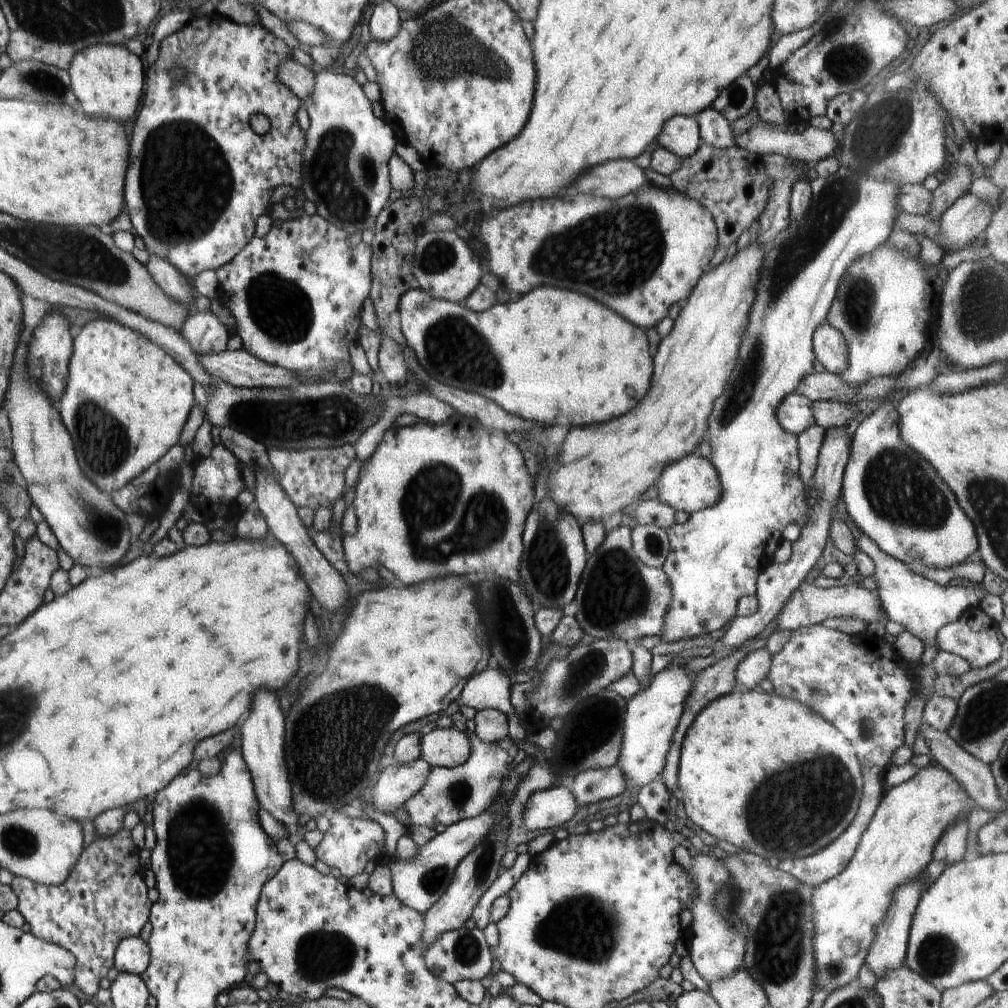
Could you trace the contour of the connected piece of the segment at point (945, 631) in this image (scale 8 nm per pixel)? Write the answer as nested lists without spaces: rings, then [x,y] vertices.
[[[978,605],[968,607],[956,622],[942,626],[936,634],[936,647],[940,651],[954,653],[964,658],[971,668],[984,668],[996,662],[1002,654],[1002,643],[998,640],[998,632],[992,629],[994,621]]]

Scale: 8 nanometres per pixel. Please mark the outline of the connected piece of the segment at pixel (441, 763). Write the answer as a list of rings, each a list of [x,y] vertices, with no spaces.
[[[451,726],[421,734],[420,750],[420,758],[426,760],[431,767],[454,768],[468,760],[472,748],[468,733]]]

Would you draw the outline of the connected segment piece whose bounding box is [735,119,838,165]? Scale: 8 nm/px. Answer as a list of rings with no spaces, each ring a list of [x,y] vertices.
[[[760,119],[760,122],[750,128],[748,132],[744,134],[738,134],[735,136],[735,142],[741,149],[748,152],[758,154],[780,154],[784,158],[794,158],[798,162],[807,163],[813,165],[823,158],[828,158],[834,154],[834,150],[838,145],[838,138],[836,138],[831,129],[819,129],[812,126],[807,126],[802,132],[788,132],[787,128],[770,128],[766,126],[764,121]]]

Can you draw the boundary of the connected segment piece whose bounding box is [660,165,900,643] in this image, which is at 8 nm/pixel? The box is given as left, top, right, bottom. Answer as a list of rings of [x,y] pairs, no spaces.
[[[841,165],[827,177],[810,176],[810,183],[808,212],[798,222],[794,220],[778,232],[768,244],[736,366],[708,417],[708,430],[703,441],[708,442],[712,450],[709,461],[720,478],[720,500],[712,508],[692,512],[683,524],[674,523],[665,530],[669,551],[663,570],[672,588],[672,600],[664,614],[664,630],[660,637],[665,642],[704,636],[728,626],[736,616],[738,600],[755,594],[758,576],[773,561],[773,553],[783,541],[784,528],[794,522],[803,525],[810,516],[806,488],[800,480],[798,435],[786,432],[780,426],[776,408],[786,396],[797,394],[804,378],[814,372],[814,332],[824,324],[840,280],[850,264],[887,242],[900,214],[896,206],[898,184],[852,172],[848,166]]]

